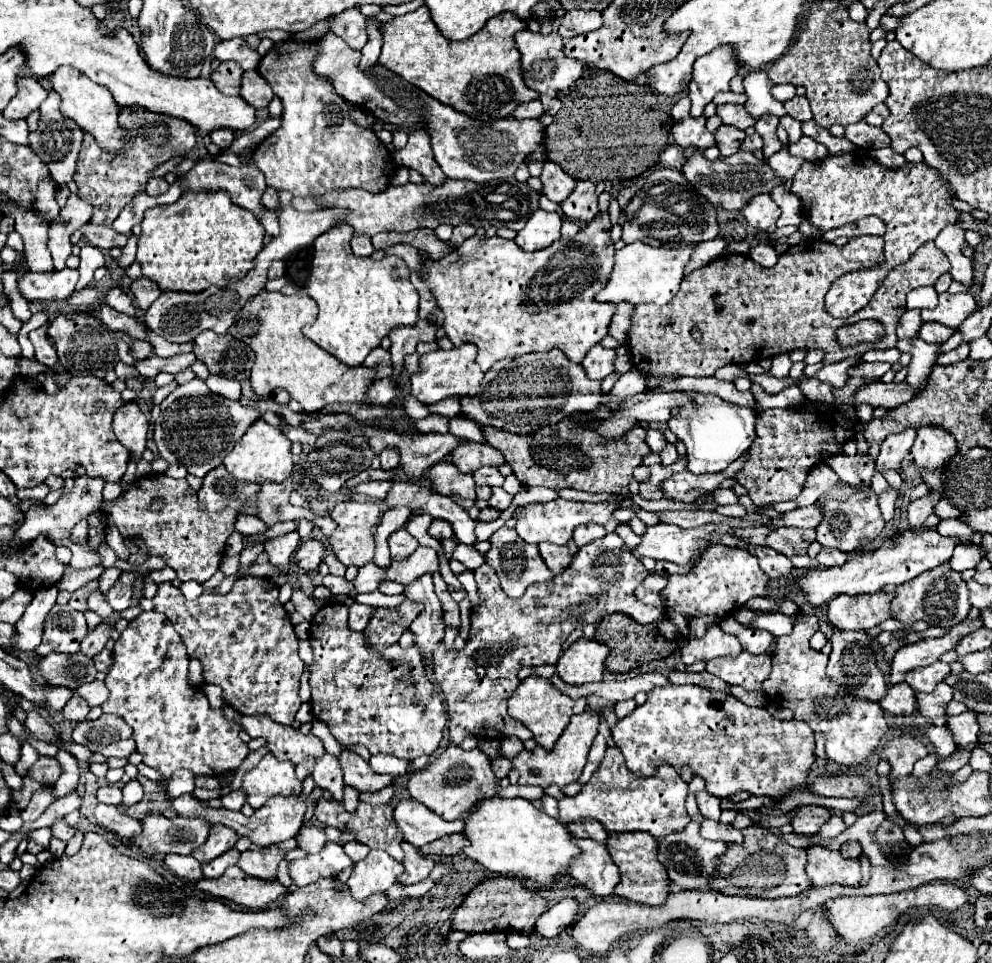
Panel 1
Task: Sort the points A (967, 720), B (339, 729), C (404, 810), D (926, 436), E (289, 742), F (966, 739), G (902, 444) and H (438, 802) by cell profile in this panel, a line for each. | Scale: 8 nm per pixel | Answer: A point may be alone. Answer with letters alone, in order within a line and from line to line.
A F
B
C
D
E
G
H

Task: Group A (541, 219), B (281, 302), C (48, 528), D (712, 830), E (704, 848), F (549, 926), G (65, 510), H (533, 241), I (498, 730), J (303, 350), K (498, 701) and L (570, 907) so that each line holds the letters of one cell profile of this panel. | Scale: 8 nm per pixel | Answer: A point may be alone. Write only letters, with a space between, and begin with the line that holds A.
A H
B J
C G
D
E
F L
I K

